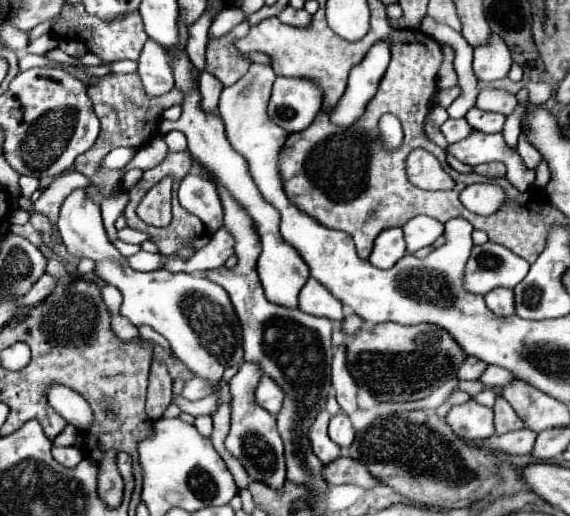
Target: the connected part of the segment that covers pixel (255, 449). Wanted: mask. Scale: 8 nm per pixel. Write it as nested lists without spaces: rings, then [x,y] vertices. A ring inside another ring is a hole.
[[[243,362],[239,366],[239,372],[229,382],[231,392],[231,428],[225,438],[225,448],[241,460],[247,474],[251,478],[257,478],[261,482],[267,482],[269,486],[275,486],[275,490],[281,490],[285,482],[285,456],[283,456],[283,442],[277,432],[277,418],[269,414],[265,408],[261,408],[255,400],[257,384],[263,376],[263,370],[257,362]]]

